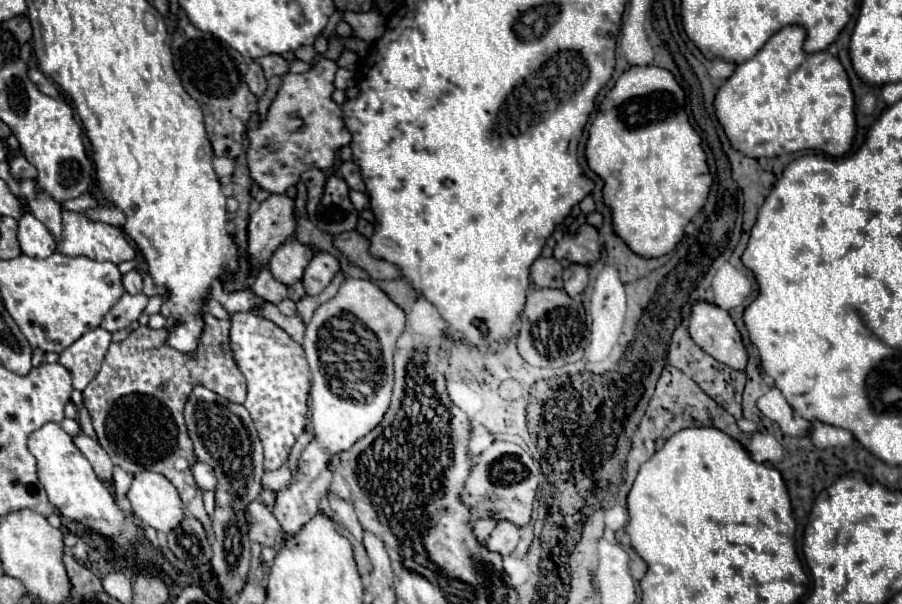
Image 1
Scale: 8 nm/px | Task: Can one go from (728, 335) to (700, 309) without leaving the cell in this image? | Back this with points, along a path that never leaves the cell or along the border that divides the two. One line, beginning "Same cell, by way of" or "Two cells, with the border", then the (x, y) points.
Same cell, by way of (711, 326)

